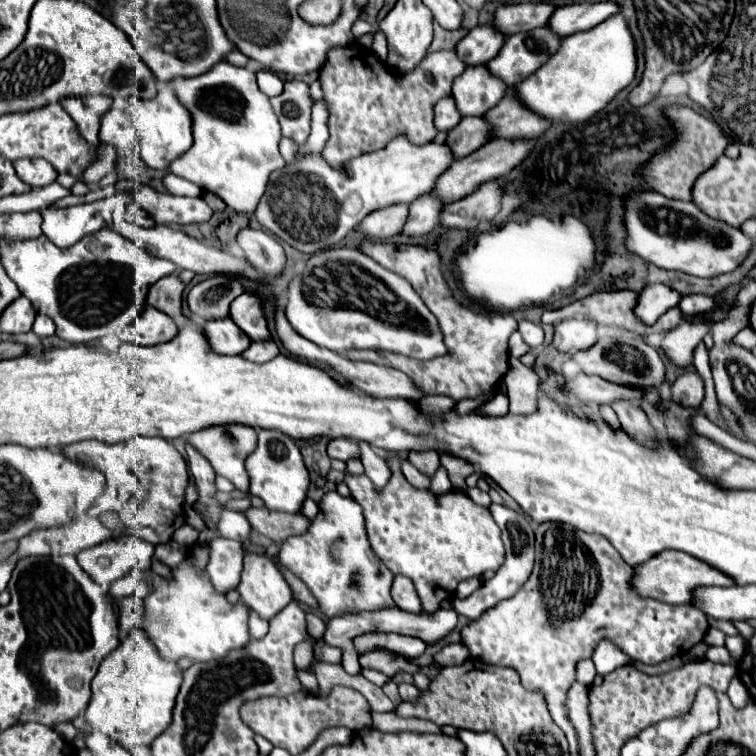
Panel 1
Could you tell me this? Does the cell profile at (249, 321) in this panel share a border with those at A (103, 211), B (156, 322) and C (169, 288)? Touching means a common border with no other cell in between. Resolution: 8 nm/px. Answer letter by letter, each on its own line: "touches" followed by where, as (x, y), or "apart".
A: apart
B: apart
C: apart

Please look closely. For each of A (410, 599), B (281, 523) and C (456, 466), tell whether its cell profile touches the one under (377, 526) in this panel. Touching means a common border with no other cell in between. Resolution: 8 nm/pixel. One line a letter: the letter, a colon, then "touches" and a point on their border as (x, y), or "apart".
A: touches (414, 588)
B: apart
C: touches (459, 491)

